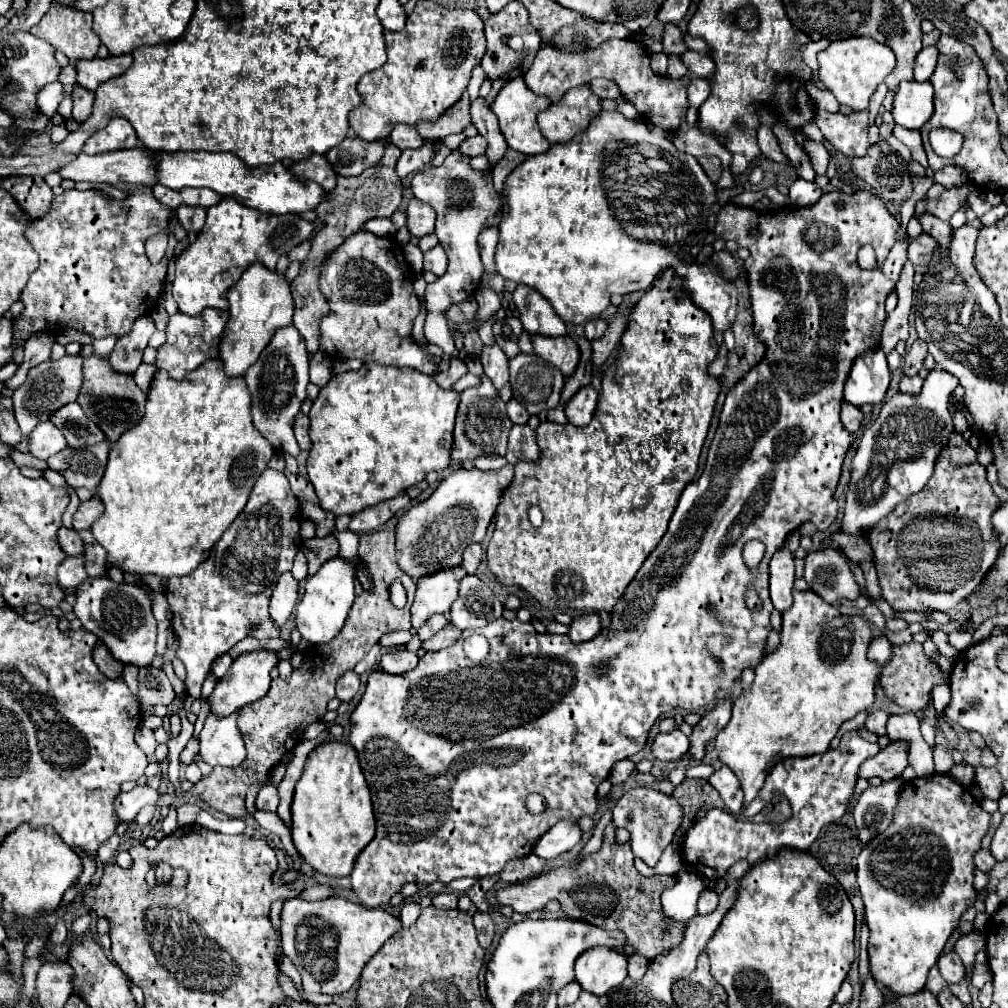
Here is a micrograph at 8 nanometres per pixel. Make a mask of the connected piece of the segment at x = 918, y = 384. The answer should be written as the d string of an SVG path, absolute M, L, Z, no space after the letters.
M902 376L902 380L900 380L900 392L906 392L906 394L918 394L920 392L920 388L922 388L922 378L920 376L914 376L914 378L910 378L910 376Z

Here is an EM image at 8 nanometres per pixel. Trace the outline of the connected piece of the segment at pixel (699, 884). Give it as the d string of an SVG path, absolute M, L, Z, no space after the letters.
M682 868L676 874L676 884L664 890L660 902L666 918L676 922L686 922L696 916L696 902L704 888L710 886L710 880L704 880L698 872Z

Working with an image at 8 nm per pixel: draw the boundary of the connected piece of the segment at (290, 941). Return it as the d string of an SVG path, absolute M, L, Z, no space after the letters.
M340 896L316 902L292 898L280 912L282 950L296 964L304 992L342 994L348 992L362 974L366 962L382 948L382 944L398 932L400 920L382 908L366 908Z

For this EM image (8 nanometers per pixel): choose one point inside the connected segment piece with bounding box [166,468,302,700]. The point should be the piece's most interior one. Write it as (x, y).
(212, 608)

